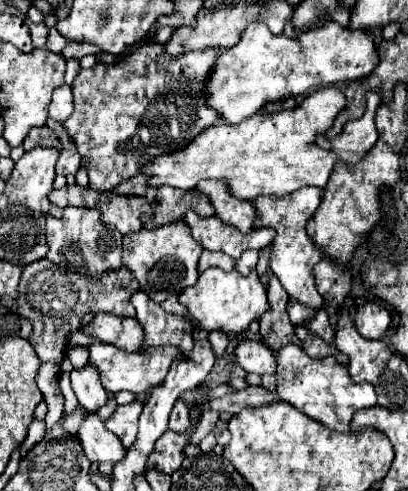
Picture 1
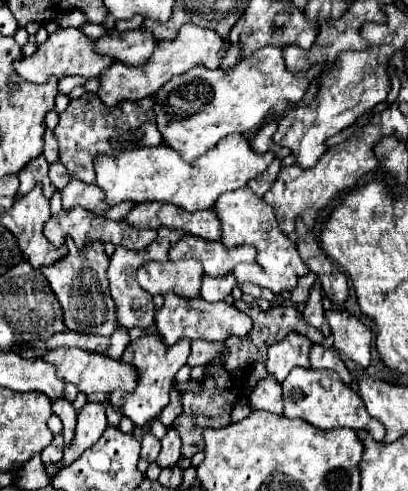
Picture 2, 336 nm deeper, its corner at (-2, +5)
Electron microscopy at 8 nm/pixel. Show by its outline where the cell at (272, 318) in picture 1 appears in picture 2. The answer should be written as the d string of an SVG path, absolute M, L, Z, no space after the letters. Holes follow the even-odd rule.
M287 335L287 339L281 339L269 347L269 357L265 361L267 371L281 383L293 367L309 367L309 347L311 341L305 335Z

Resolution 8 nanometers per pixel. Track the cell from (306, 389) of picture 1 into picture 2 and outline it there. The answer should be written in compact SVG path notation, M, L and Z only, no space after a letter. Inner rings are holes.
M295 367L291 375L281 383L283 385L283 415L295 419L303 419L323 431L333 431L335 427L349 427L349 429L367 429L373 425L373 419L365 411L365 405L357 391L345 385L335 371L319 371L319 369L305 369Z

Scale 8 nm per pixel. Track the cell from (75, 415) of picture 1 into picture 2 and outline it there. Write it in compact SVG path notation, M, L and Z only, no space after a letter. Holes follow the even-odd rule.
M57 435L57 437L47 445L47 449L45 449L41 455L43 455L43 463L45 463L45 465L57 461L57 459L63 455L63 437Z

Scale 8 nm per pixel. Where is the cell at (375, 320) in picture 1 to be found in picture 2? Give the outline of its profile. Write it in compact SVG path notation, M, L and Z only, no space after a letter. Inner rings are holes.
M325 311L325 317L331 325L331 333L335 337L335 349L343 351L351 361L367 367L371 361L371 339L373 333L367 325L363 325L355 315L347 311Z

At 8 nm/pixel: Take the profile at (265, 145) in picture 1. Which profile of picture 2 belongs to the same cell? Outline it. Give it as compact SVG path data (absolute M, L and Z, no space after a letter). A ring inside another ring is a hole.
M227 135L219 141L207 155L199 157L195 163L183 163L177 151L171 151L165 143L159 147L141 147L125 151L119 157L99 155L95 159L97 185L105 191L107 203L115 205L125 199L143 203L143 201L165 201L173 203L185 211L211 209L219 195L225 191L235 191L247 185L251 179L259 177L269 163L275 159L273 151L257 153L251 149L245 135Z

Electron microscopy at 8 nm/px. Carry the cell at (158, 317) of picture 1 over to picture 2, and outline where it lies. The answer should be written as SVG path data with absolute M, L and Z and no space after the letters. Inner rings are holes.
M149 333L149 335L141 335L137 341L131 341L121 357L121 361L131 363L137 367L139 371L139 383L137 389L131 392L121 390L114 391L108 396L108 403L115 407L121 407L123 415L127 415L135 425L145 425L151 419L155 419L163 407L169 403L169 391L171 385L175 381L175 373L187 363L189 357L189 349L191 349L191 339L181 339L179 343L175 343L175 347L167 347L159 335Z

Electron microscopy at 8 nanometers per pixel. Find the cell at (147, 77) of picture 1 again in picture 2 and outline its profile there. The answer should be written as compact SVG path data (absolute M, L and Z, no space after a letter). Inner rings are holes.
M85 93L79 99L73 99L69 107L59 115L59 125L53 129L59 141L59 161L67 167L73 179L83 183L95 183L93 161L99 155L119 155L123 151L133 151L135 147L157 147L163 143L159 129L155 127L155 97L141 99L139 103L119 103L119 107L103 107L99 95Z

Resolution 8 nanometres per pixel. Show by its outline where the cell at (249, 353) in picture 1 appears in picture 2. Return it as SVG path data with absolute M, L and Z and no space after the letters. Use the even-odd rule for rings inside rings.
M267 375L265 379L257 381L257 385L251 391L249 403L253 409L265 409L269 413L281 415L283 413L283 399L281 399L281 385L275 383L275 379L269 379L271 375Z

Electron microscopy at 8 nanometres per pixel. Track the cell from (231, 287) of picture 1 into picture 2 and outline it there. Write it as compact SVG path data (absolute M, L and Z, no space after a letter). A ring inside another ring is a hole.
M165 295L165 305L161 311L155 315L157 321L157 331L161 333L165 345L177 343L181 337L189 339L205 339L205 341L225 341L231 335L245 337L251 331L251 319L239 311L231 299L225 301L215 301L207 303L205 299L183 299L181 295Z

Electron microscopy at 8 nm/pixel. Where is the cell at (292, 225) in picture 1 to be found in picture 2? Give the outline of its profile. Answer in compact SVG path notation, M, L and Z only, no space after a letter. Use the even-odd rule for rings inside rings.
M241 187L237 191L223 193L217 199L213 209L217 211L217 215L223 223L221 241L223 241L225 247L237 247L237 245L243 245L243 243L249 243L249 245L257 247L257 263L263 267L265 273L269 273L269 279L255 281L257 285L267 287L273 293L293 291L299 283L299 277L309 273L307 265L299 259L295 241L289 239L289 235L285 235L283 231L279 231L275 211L271 209L271 205L267 205L263 197L257 197L249 187Z

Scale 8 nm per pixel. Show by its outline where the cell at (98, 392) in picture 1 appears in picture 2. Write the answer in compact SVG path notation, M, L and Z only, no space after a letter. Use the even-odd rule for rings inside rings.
M97 401L85 403L85 407L77 415L77 433L69 447L65 447L63 463L75 461L85 449L89 449L105 431L107 417L105 417L105 405Z

